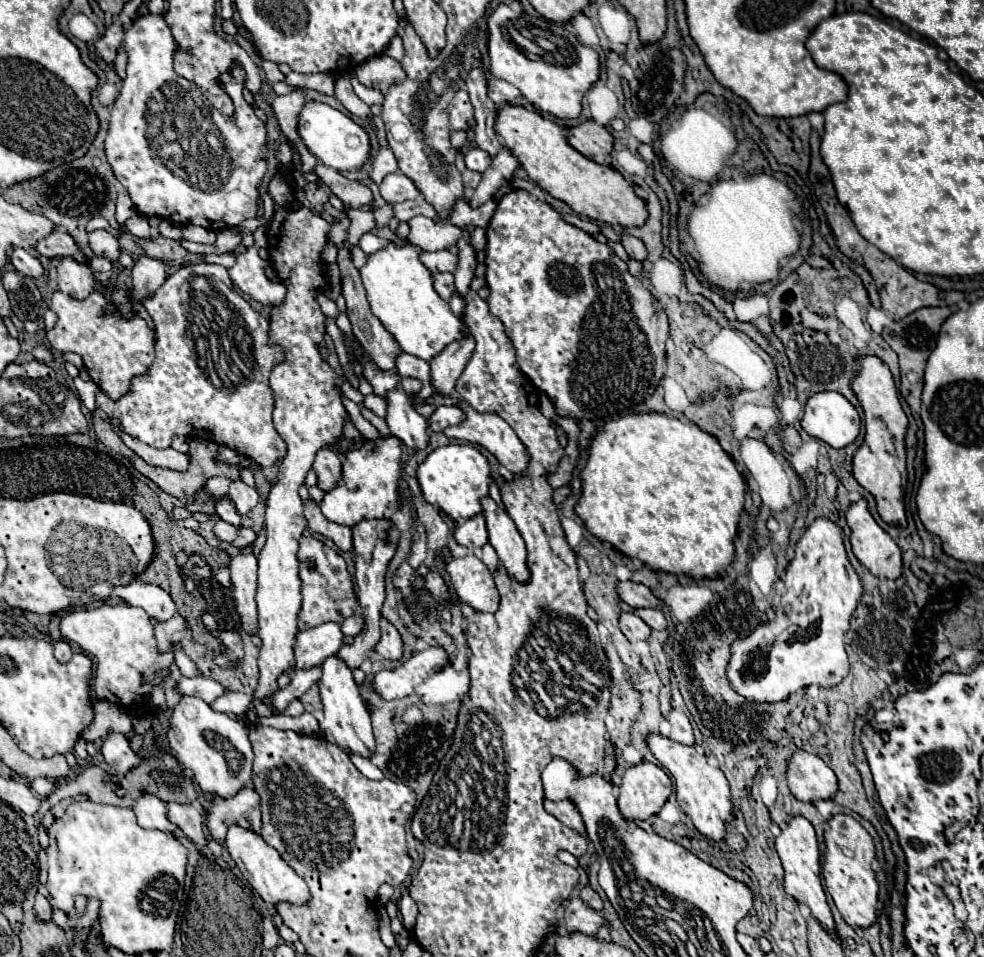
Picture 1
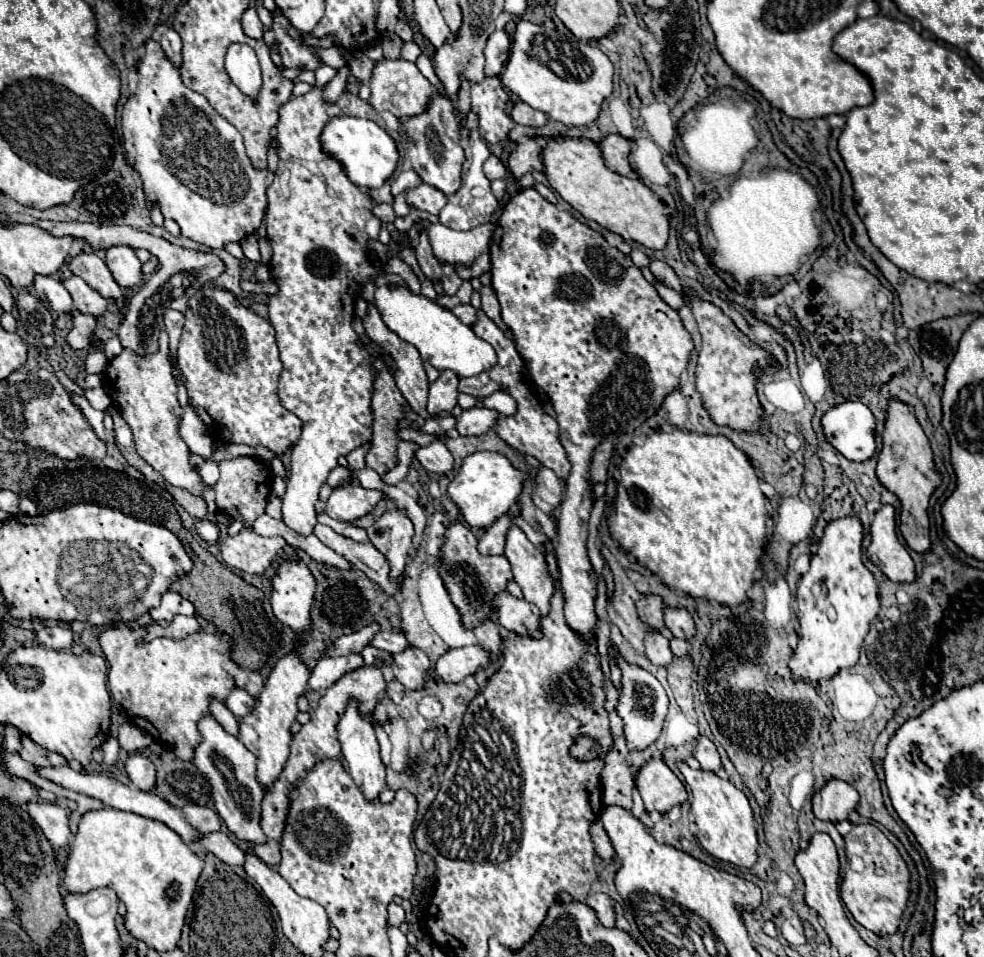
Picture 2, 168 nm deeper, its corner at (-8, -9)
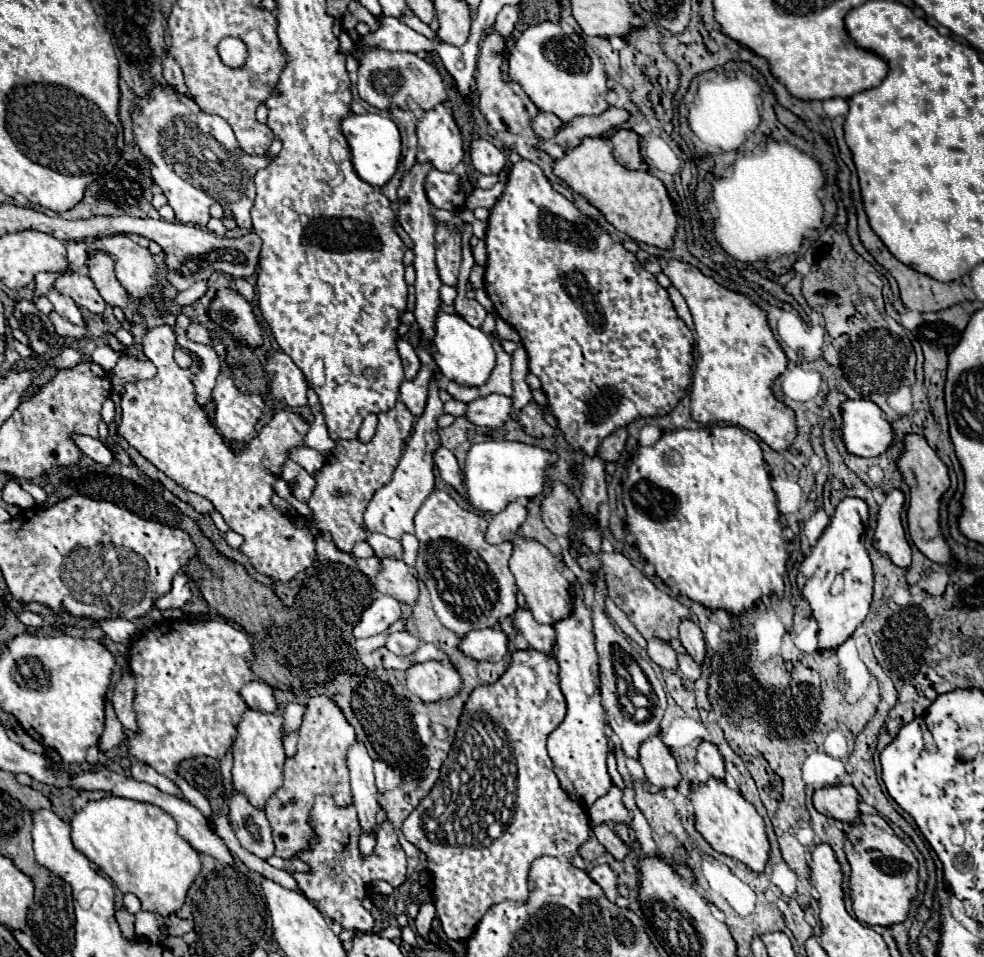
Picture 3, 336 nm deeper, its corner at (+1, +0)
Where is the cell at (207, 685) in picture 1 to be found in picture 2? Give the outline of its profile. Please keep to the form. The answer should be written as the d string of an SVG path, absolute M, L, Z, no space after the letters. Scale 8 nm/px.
M235 688L227 698L227 706L235 714L235 718L243 718L245 714L249 714L255 708L255 704L257 704L257 700L241 688Z

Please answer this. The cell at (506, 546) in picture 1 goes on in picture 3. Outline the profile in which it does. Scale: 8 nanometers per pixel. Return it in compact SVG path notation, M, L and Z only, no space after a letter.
M516 535L512 539L514 551L510 557L510 573L516 579L516 587L518 591L524 595L528 609L532 611L534 619L538 623L546 623L552 625L564 617L570 615L572 611L572 597L570 597L570 583L564 577L564 563L554 557L544 545L540 545L538 541L524 537L524 535Z

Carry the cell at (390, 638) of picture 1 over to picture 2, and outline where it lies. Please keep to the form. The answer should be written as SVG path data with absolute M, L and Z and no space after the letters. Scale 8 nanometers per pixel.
M407 648L401 654L393 656L393 674L409 690L425 688L425 678L429 674L429 658L419 648Z

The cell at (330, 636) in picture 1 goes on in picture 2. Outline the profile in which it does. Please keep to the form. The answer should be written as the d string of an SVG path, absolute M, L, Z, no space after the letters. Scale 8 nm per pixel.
M371 622L365 628L361 628L359 632L343 636L343 638L337 640L335 648L327 650L327 656L347 656L347 654L353 654L353 652L361 652L365 646L369 646L369 640L373 640L373 636L379 630L381 630L379 622Z

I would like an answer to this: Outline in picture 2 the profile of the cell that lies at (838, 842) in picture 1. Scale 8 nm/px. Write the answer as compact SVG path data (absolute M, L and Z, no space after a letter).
M859 824L845 836L845 852L847 858L861 858L863 866L861 872L847 868L843 882L841 882L841 898L853 918L865 926L867 930L875 932L877 936L895 934L901 922L901 916L907 908L909 900L909 868L901 858L895 844L875 826L875 824Z

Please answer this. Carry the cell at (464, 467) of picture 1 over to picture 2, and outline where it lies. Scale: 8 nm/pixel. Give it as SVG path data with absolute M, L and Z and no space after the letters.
M475 452L463 460L461 470L449 484L449 496L461 508L461 514L469 526L489 528L497 518L507 514L513 504L519 502L523 484L529 476L515 468L509 458L497 452Z

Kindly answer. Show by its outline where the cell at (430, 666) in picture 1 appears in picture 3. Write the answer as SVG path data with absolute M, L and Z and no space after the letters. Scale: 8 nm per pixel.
M498 627L470 631L460 637L458 649L474 661L500 661L506 653L506 635Z

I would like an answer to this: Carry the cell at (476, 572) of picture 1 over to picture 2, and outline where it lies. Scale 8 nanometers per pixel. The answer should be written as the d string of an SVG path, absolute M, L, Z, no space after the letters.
M501 592L493 606L499 608L499 624L511 632L517 632L521 636L529 638L541 638L541 624L539 616L533 610L533 606L527 600L513 598L509 592Z

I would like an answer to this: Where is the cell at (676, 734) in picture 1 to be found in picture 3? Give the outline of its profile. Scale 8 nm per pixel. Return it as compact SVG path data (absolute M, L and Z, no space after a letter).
M702 741L698 745L698 751L696 751L696 761L716 779L722 779L724 777L724 759L722 755L718 753L716 745L712 745L710 741Z

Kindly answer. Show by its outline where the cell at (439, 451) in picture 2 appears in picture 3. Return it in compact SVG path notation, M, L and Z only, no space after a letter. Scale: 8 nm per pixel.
M438 447L434 451L434 463L442 475L442 479L446 481L446 485L458 489L460 493L464 493L464 487L462 487L462 477L460 477L460 467L458 467L458 461L456 457L452 455L452 451L448 451L446 447Z

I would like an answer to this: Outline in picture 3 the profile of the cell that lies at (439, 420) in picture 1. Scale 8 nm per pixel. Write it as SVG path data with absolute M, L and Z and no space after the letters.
M488 395L468 403L466 419L482 427L500 427L512 415L512 401L504 395Z

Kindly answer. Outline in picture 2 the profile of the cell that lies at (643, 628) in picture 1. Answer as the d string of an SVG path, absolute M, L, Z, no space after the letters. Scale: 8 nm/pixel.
M649 632L645 638L645 656L655 666L667 666L673 660L673 652L669 648L669 640L659 632Z

